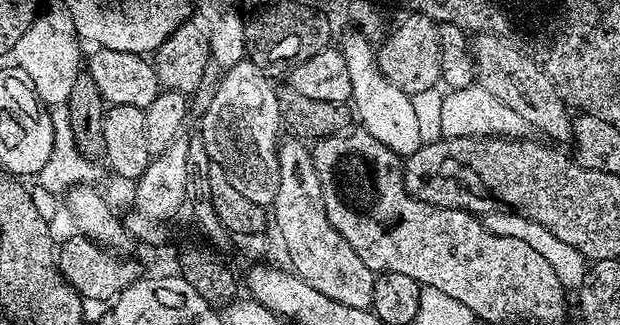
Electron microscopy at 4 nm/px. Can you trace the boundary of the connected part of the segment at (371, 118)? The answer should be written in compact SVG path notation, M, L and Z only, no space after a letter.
M355 38L348 45L343 45L342 51L352 83L351 103L356 104L356 112L364 119L363 131L369 132L382 146L386 146L401 158L414 154L421 146L417 115L411 105L412 97L407 92L398 90L380 73L376 65L376 48L363 38Z

